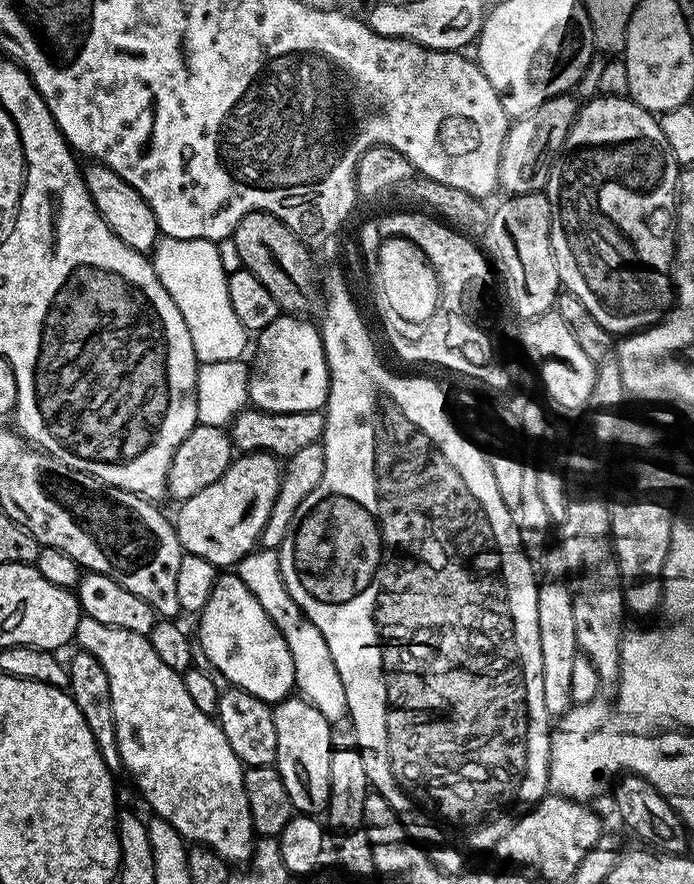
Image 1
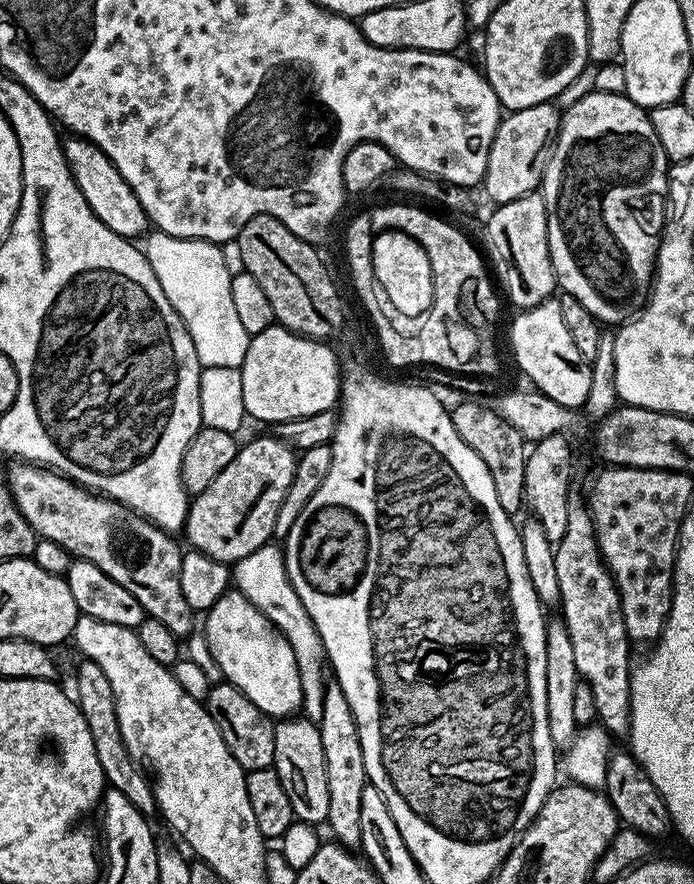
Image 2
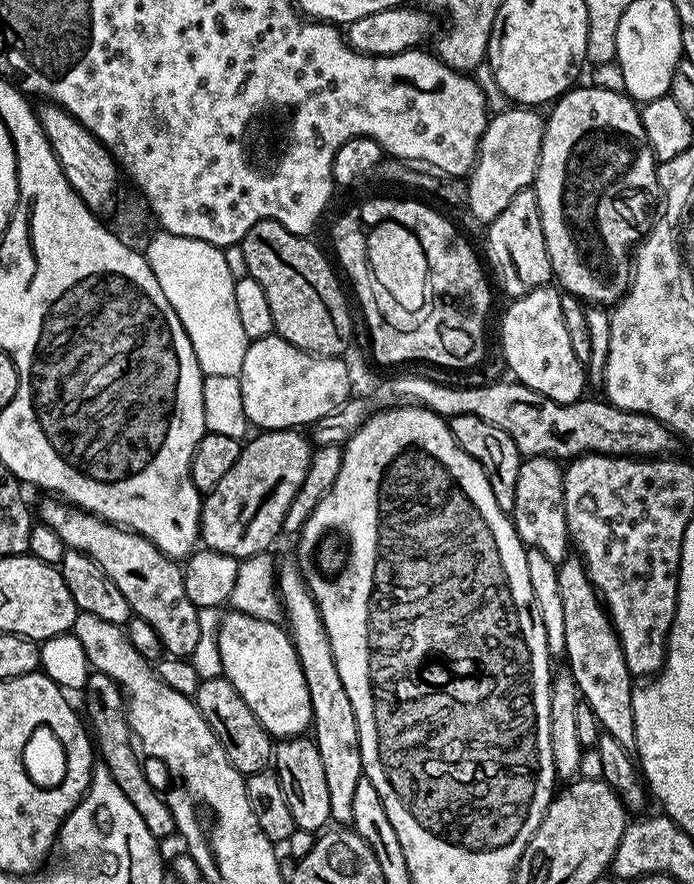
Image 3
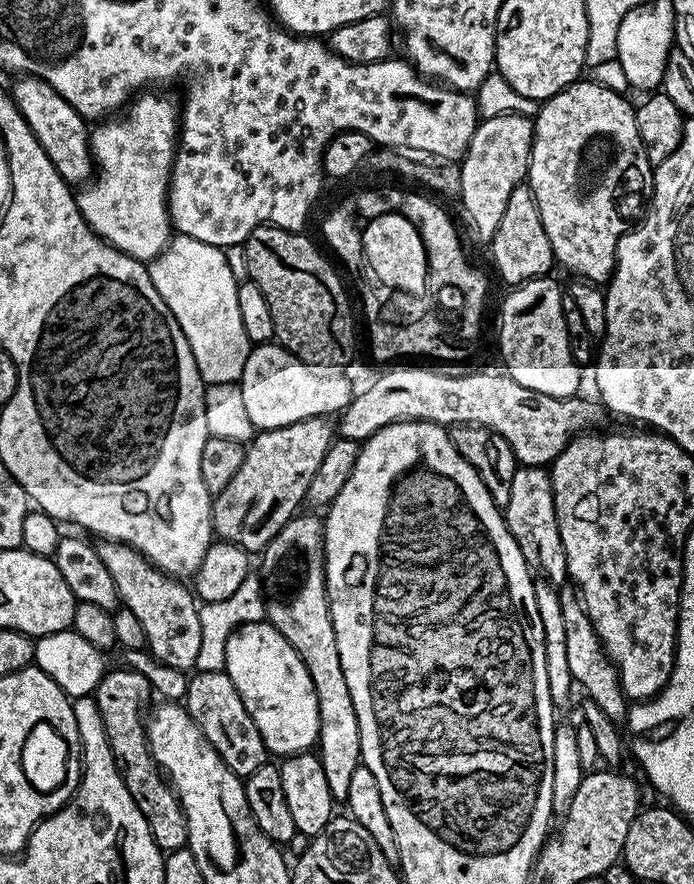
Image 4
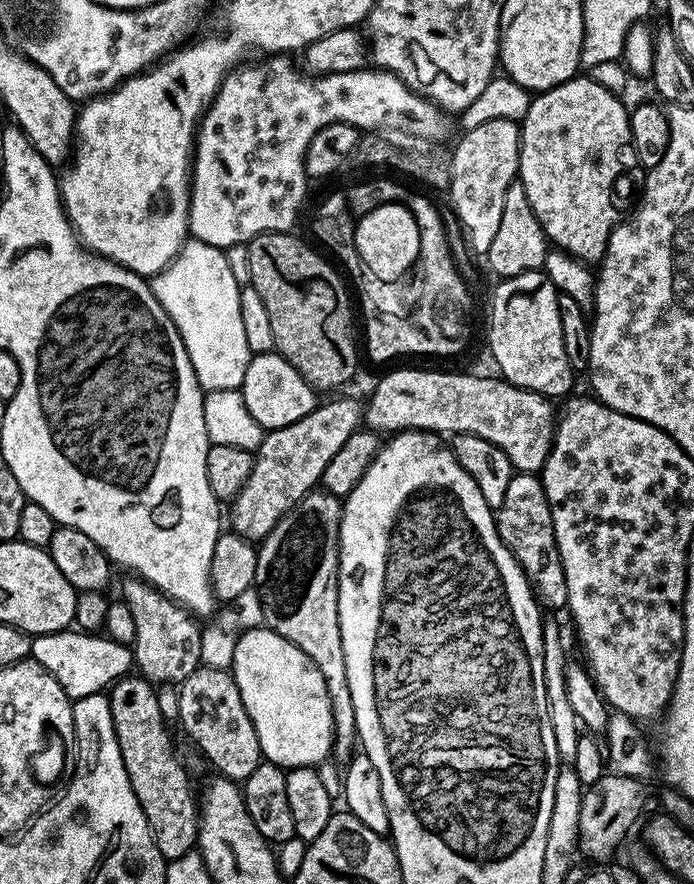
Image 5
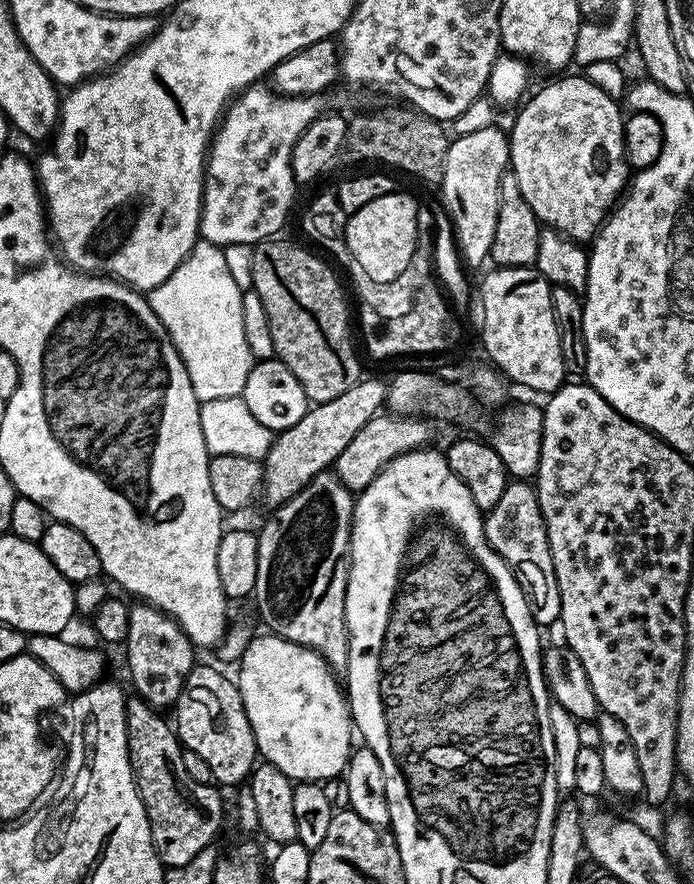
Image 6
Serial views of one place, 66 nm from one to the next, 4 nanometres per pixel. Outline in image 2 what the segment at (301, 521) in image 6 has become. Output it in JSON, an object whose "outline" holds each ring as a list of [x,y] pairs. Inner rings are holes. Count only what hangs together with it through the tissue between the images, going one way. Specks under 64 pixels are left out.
{"outline":[[[335,682],[325,687],[318,723],[322,734],[322,754],[326,754],[326,786],[330,786],[326,828],[336,835],[333,836],[335,843],[352,850],[362,838],[362,790],[369,787],[369,782],[356,719],[350,710],[350,702],[346,702],[346,694]]]}

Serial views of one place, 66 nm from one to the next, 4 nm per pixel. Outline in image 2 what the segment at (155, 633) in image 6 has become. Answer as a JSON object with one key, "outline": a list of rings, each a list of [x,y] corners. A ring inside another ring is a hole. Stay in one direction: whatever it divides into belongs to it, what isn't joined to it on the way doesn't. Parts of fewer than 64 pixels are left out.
{"outline":[[[27,462],[13,465],[6,472],[8,488],[18,510],[26,522],[30,522],[39,539],[58,542],[69,557],[94,562],[94,566],[114,578],[118,586],[126,586],[126,590],[142,602],[145,613],[162,622],[162,626],[177,638],[191,634],[194,613],[190,606],[186,606],[182,582],[178,582],[182,570],[182,548],[172,541],[175,539],[169,533],[125,504],[82,488],[76,481],[50,468]]]}

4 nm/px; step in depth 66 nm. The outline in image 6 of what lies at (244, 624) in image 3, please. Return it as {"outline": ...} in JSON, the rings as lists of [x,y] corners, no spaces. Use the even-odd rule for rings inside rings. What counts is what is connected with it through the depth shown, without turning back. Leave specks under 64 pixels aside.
{"outline":[[[263,634],[264,636],[256,636],[247,641],[244,646],[244,653],[238,661],[238,669],[240,668],[240,676],[238,675],[238,687],[240,697],[244,703],[246,710],[246,718],[250,718],[250,726],[254,730],[254,738],[256,739],[257,753],[267,763],[278,766],[278,770],[282,770],[282,774],[286,774],[294,782],[325,782],[324,780],[332,780],[341,775],[347,769],[348,758],[352,754],[354,747],[354,725],[352,722],[352,709],[348,706],[348,698],[343,687],[336,685],[338,680],[337,673],[333,672],[331,666],[325,662],[313,648],[307,648],[301,644],[295,644],[289,640],[283,640],[281,636],[275,634]]]}

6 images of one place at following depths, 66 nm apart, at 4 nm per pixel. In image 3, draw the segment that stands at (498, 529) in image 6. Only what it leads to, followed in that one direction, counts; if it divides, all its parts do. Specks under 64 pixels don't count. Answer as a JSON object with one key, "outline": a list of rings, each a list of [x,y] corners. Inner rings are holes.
{"outline":[[[532,456],[521,461],[518,487],[514,489],[514,510],[510,514],[520,540],[527,547],[538,549],[548,560],[557,564],[567,559],[570,552],[564,500],[566,474],[563,465],[559,464],[561,463],[551,456]]]}

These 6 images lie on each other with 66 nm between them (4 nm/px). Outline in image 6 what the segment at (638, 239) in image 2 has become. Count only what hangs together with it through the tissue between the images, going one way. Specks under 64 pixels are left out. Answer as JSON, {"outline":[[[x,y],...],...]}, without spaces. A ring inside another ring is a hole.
{"outline":[[[584,75],[563,76],[523,101],[524,109],[510,127],[510,170],[518,178],[522,198],[530,202],[530,210],[534,210],[541,225],[558,230],[572,240],[588,242],[619,201],[630,180],[628,159],[624,156],[625,117],[620,116],[620,108],[616,105],[619,103],[614,97],[602,94],[602,90]]]}

